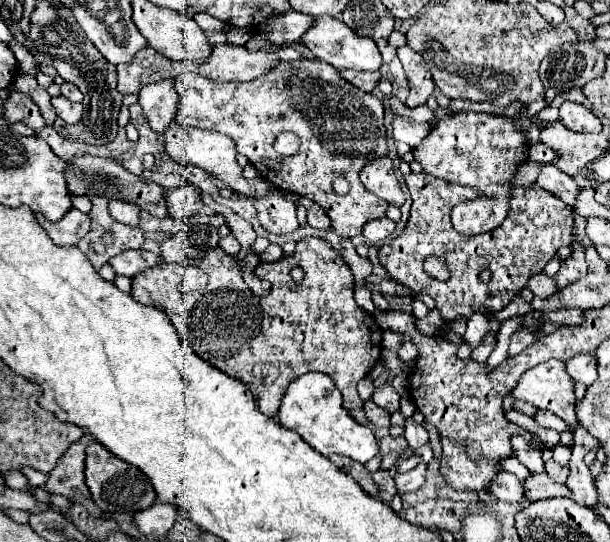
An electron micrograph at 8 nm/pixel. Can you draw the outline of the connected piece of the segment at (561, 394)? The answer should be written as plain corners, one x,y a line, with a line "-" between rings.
548,360
524,372
512,394
536,408
554,412
568,426
576,424
574,380
560,360

